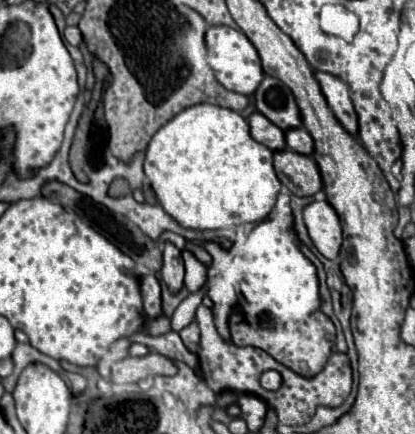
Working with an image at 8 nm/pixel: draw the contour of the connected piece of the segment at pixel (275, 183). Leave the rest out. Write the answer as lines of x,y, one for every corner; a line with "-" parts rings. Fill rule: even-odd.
199,103
177,113
153,135
143,167
161,207
179,225
215,231
261,221
271,213
281,187
271,157
271,149
251,139
239,113

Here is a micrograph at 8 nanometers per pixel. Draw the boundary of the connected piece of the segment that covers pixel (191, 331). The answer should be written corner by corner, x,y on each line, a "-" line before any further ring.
191,323
189,327
185,327
181,331
181,339
187,345
187,349
197,351
197,347
199,347
199,327
197,327
197,323

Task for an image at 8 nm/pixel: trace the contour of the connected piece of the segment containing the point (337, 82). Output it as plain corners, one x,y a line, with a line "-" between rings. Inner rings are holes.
317,71
315,73
319,85
321,85
321,91
333,111
333,115
339,119
339,123
353,135
357,137
359,133
359,123
357,123
357,115
355,115
355,107
353,107
353,101
351,101
351,93
349,93
349,87
335,75
327,75
323,71

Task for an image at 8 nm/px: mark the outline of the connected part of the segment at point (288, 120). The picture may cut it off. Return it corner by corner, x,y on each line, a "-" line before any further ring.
265,77
261,81
261,85
255,91
255,107
283,131
301,127
299,107
291,89
275,77

